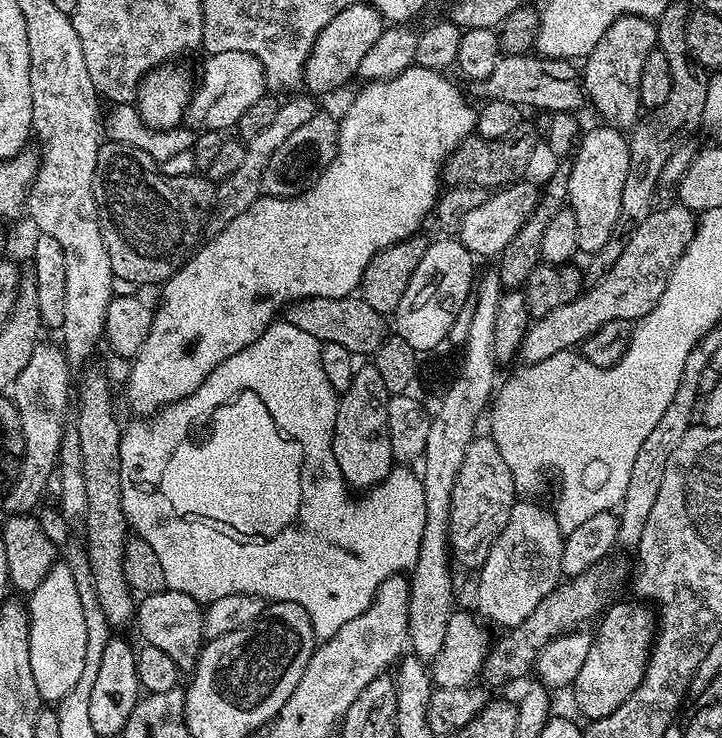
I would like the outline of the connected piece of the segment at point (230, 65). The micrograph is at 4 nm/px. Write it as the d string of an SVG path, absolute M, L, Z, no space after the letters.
M225 50L222 54L211 54L207 59L200 80L198 76L192 96L186 101L187 127L197 133L235 129L247 108L266 94L264 67L254 54L242 54L240 50Z

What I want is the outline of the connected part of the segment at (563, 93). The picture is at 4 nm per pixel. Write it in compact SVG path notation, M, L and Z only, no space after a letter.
M527 54L522 56L501 55L498 66L486 78L475 81L471 85L472 92L476 96L481 96L481 101L497 100L498 102L514 102L519 104L521 109L541 108L545 114L553 112L579 113L580 107L585 107L586 93L578 79L578 72L571 68L573 66L567 59L552 59L539 54Z

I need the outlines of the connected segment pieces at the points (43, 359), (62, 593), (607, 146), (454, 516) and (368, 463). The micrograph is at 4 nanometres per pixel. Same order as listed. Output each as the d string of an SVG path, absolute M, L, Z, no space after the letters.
M40 342L36 345L36 349L33 350L33 353L30 355L30 362L23 367L22 372L18 374L17 380L13 382L10 387L10 398L16 404L16 408L20 411L20 421L22 422L22 438L24 439L24 452L18 458L18 465L20 464L20 469L15 469L14 475L11 477L10 483L3 493L4 496L4 508L5 513L8 514L32 514L37 511L36 503L44 496L44 491L48 488L48 479L53 479L54 473L57 471L59 462L60 462L60 447L62 446L62 438L64 437L64 425L70 416L70 408L68 412L68 399L73 399L74 396L74 384L71 384L72 376L74 376L73 369L68 367L68 358L64 353L63 347L59 343L56 344L45 344L45 342Z
M58 560L39 586L27 599L30 622L30 666L33 667L35 685L43 701L55 703L66 698L86 666L86 618L82 615L82 598L74 586L67 561Z
M599 126L592 128L581 135L570 160L568 168L568 203L567 207L574 210L574 219L578 225L578 246L580 252L591 254L601 250L618 221L618 212L621 207L622 189L625 186L626 172L630 165L630 150L628 136L621 129Z
M477 435L462 458L458 478L454 478L454 494L450 502L450 530L448 546L450 555L457 565L478 570L490 554L490 546L502 534L502 526L510 518L510 510L516 504L518 493L516 483L506 466L498 446L491 435Z
M374 366L357 367L354 382L339 393L336 405L336 429L332 435L334 458L349 489L367 490L381 484L392 471L391 438L388 433L387 404L390 394Z

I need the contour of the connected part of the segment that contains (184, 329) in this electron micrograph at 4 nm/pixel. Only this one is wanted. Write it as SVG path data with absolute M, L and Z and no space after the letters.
M413 66L399 72L389 80L374 80L363 85L364 89L352 100L352 105L345 110L344 116L339 117L340 137L338 138L338 150L334 162L319 176L317 180L301 196L265 196L261 195L259 200L250 206L250 210L242 210L238 218L230 221L226 227L215 233L216 237L207 244L201 243L197 251L189 256L184 265L164 281L164 304L156 304L152 314L152 325L150 334L146 334L146 342L142 342L142 350L138 350L136 356L131 357L128 370L126 389L128 388L128 400L136 414L156 414L168 407L185 400L230 354L238 354L250 342L260 337L277 319L278 313L285 307L286 302L294 300L305 300L306 298L342 298L353 295L359 289L360 279L374 254L386 250L386 246L396 244L408 236L417 235L421 231L420 223L433 215L438 199L438 189L442 184L442 169L448 155L460 145L463 140L476 131L475 107L464 101L464 96L447 80L444 72L435 72L429 68Z

